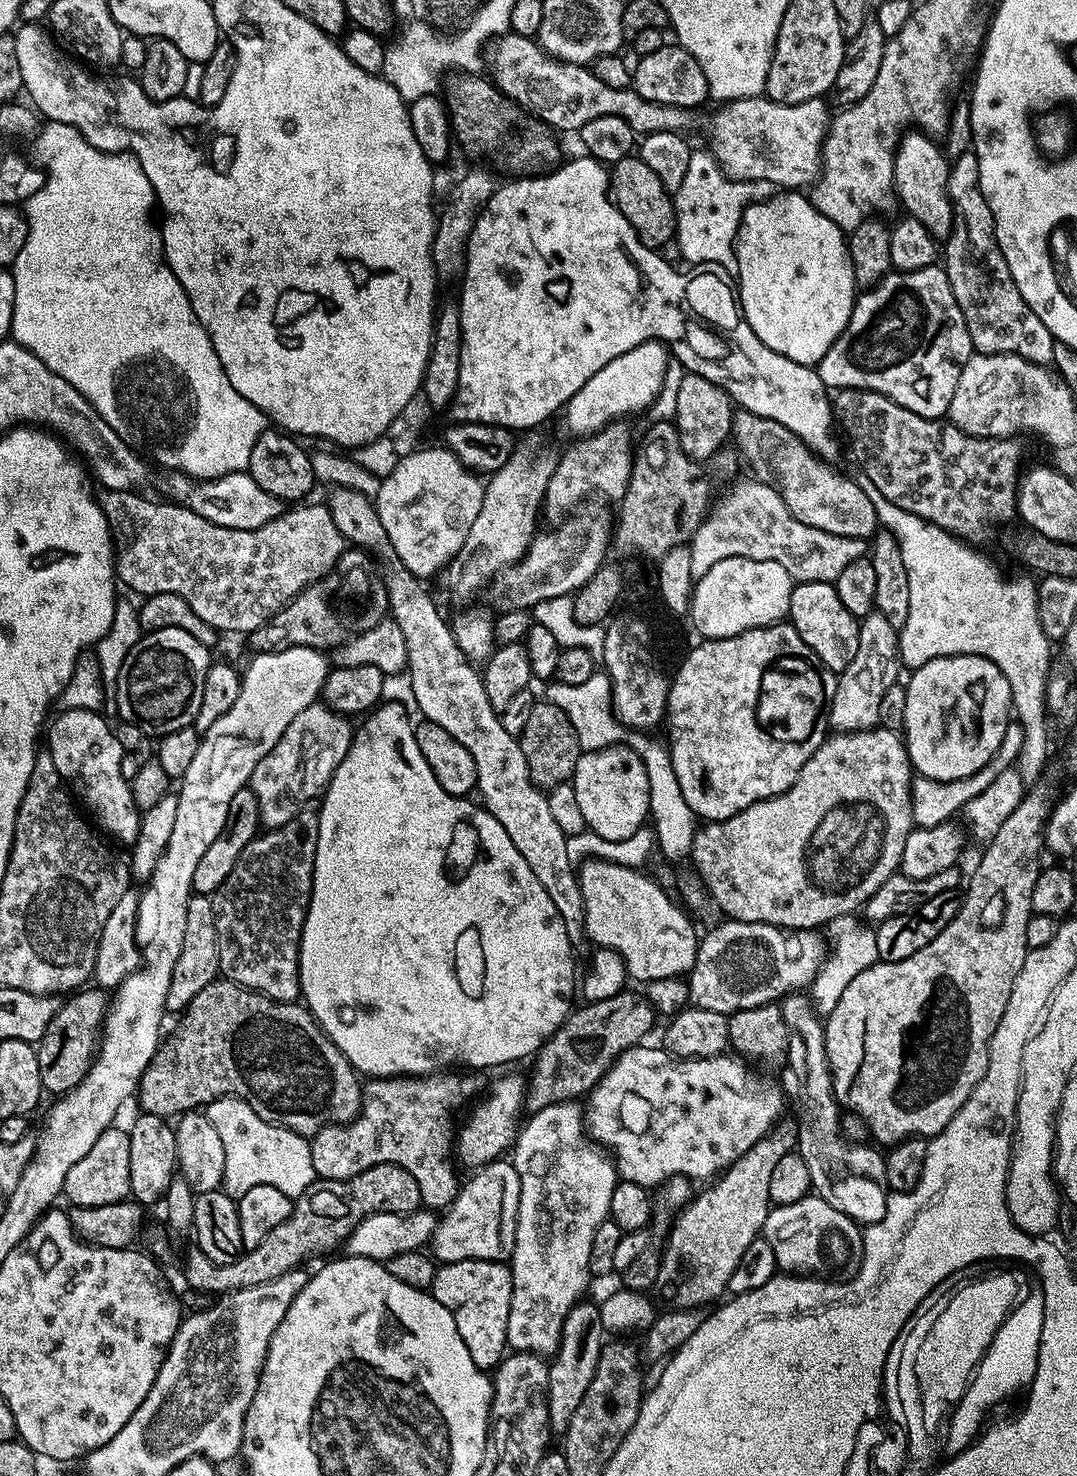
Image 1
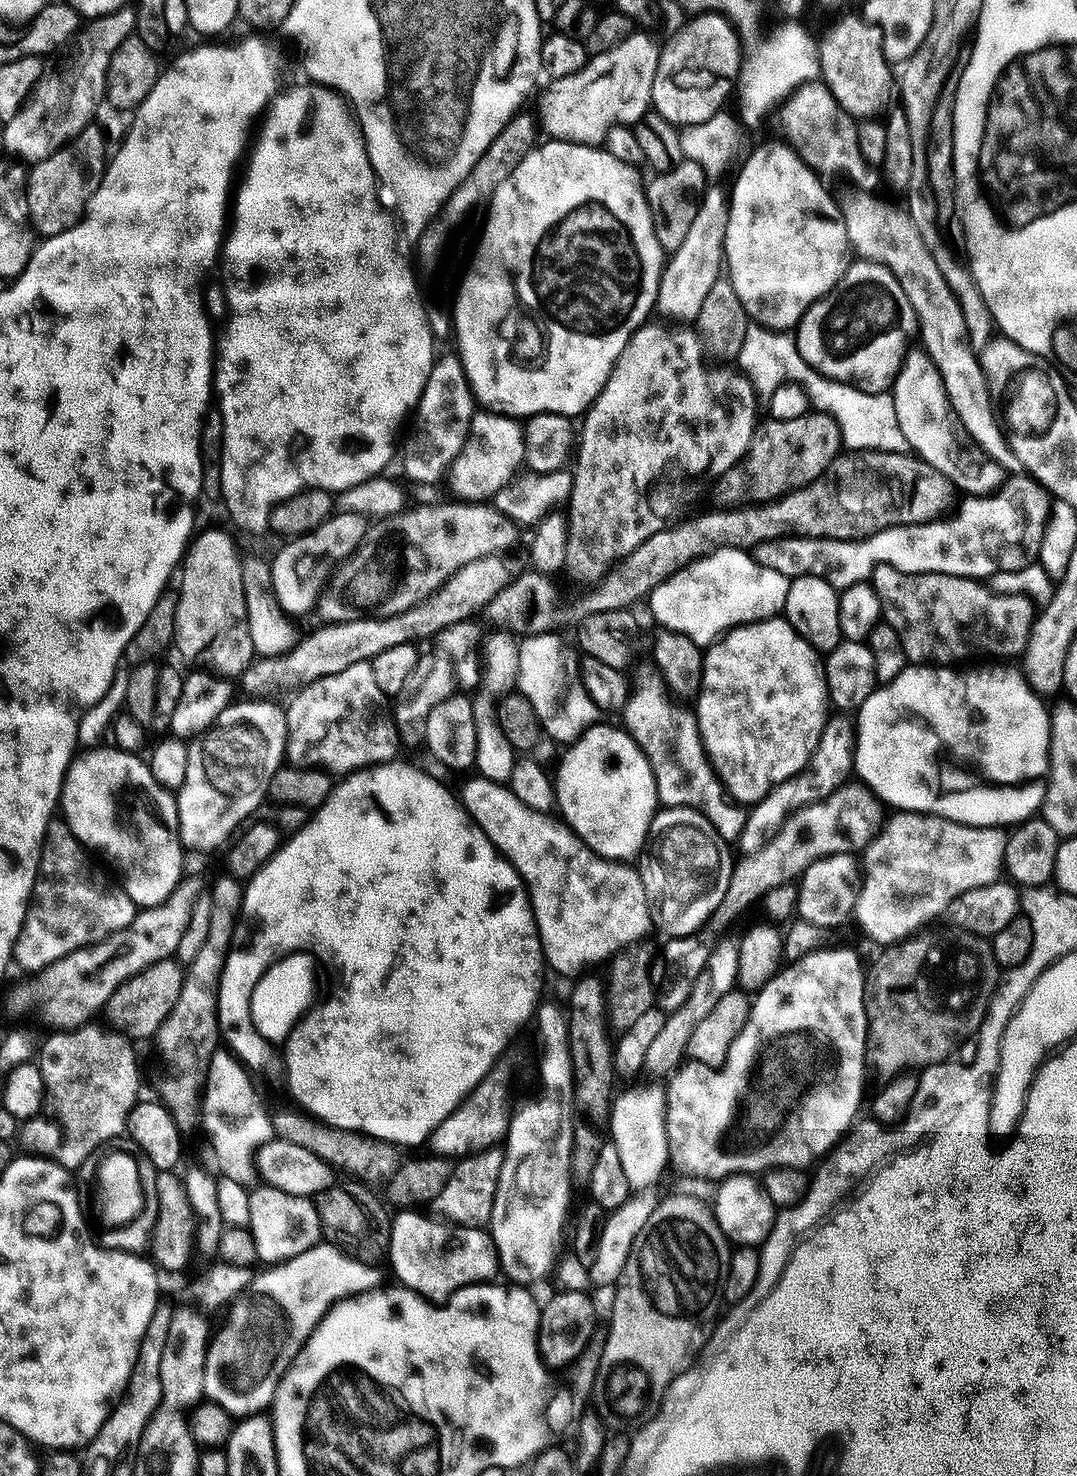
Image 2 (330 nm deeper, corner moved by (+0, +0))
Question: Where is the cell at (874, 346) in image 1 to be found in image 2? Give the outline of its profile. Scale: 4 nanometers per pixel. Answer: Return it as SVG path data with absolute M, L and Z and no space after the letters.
M853 259L835 289L812 303L796 325L794 335L798 354L802 354L804 361L815 372L832 380L855 384L864 392L888 392L890 381L899 372L905 352L909 351L908 339L917 335L916 310L917 305L913 304L911 296L891 268L875 264L873 260Z

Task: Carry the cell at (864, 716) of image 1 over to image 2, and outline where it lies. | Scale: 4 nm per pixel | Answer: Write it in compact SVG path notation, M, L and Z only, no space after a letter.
M829 715L824 722L820 741L810 758L808 766L803 768L796 776L790 777L786 782L771 788L760 800L768 810L774 810L778 804L788 802L790 798L796 798L800 808L826 798L831 792L844 787L846 781L853 775L855 751L856 734L853 721L849 717L847 720L844 716Z

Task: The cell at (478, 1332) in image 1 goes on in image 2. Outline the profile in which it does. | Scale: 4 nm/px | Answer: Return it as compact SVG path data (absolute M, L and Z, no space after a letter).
M400 1210L390 1220L386 1260L392 1263L392 1272L403 1287L429 1302L444 1302L460 1288L497 1279L500 1259L491 1235L483 1227L453 1226L422 1213Z

